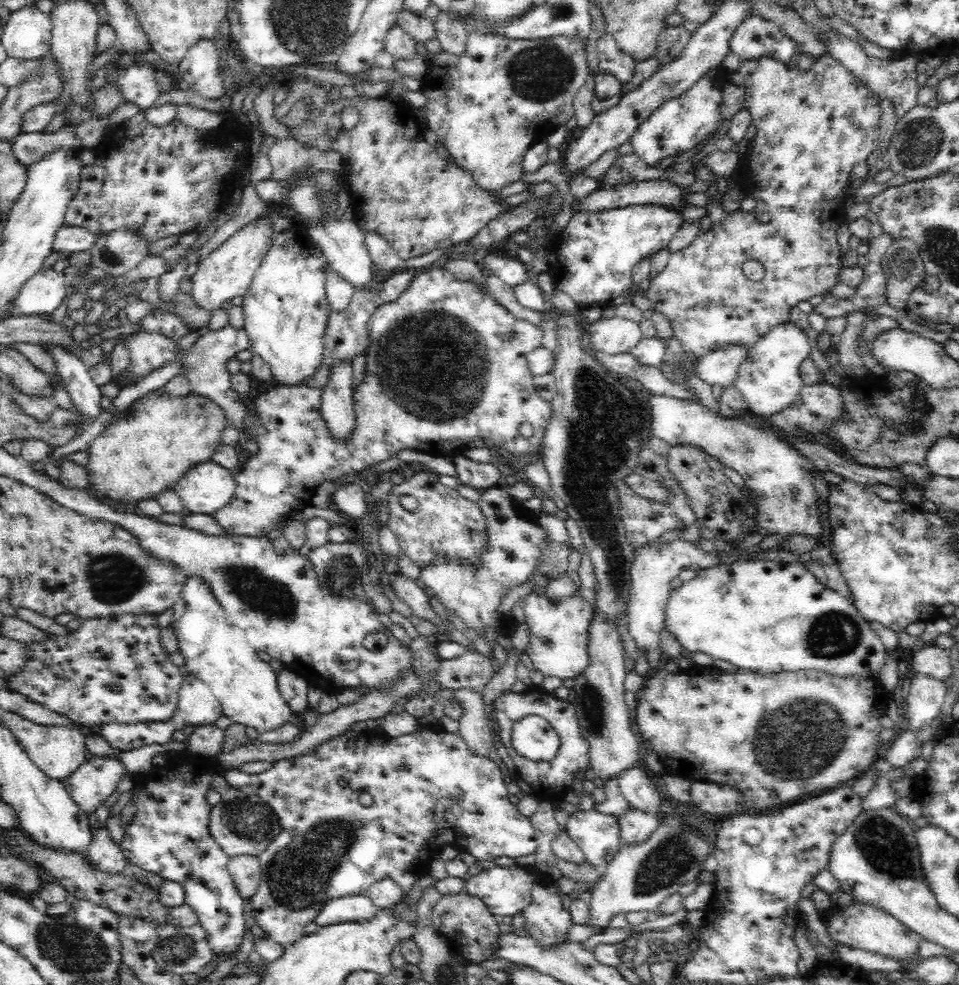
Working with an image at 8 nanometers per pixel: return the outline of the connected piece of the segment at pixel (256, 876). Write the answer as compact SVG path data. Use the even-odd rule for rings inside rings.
M232 857L227 864L227 868L240 896L244 900L251 899L256 894L260 882L259 857Z

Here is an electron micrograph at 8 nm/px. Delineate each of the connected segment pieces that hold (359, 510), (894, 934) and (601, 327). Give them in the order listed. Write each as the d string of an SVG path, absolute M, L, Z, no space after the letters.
M359 483L342 485L332 494L331 507L347 518L364 518L370 506L365 500L364 490Z
M856 900L844 908L830 903L830 906L824 909L826 912L819 912L820 920L826 926L830 940L838 947L844 946L853 950L876 952L896 959L906 959L918 949L921 936L898 920L896 916L886 912L885 909L874 908L873 905Z
M617 315L588 324L587 332L589 348L608 356L628 353L642 338L637 322Z

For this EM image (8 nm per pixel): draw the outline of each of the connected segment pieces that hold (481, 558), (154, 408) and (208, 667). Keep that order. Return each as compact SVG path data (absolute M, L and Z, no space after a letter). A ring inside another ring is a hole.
M416 471L402 484L394 485L383 499L384 507L388 509L385 527L394 534L401 553L422 571L433 567L434 563L454 563L466 574L478 578L485 567L485 554L490 548L489 522L477 502L466 500L458 490L443 486L439 477L433 471ZM402 496L413 496L418 508L413 512L406 510L400 504Z
M149 393L134 401L123 416L94 437L86 450L87 461L82 468L88 480L87 488L83 490L87 499L119 511L122 507L123 511L130 504L140 506L146 500L156 500L164 492L174 489L178 480L192 468L212 459L214 448L221 443L221 433L227 424L225 414L224 410L216 407L216 403L196 394L179 399L160 399Z
M187 576L173 608L172 621L175 622L179 650L185 657L187 672L211 686L224 716L254 728L260 735L296 722L297 714L282 698L278 673L258 657L257 650L246 640L242 630L230 624L204 576Z

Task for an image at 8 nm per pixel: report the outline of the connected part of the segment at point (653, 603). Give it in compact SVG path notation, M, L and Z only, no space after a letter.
M673 538L669 545L656 544L654 547L646 547L645 550L635 552L629 572L630 584L629 596L627 601L627 626L629 633L635 642L644 648L649 658L651 668L659 668L665 661L665 656L660 651L658 634L662 630L662 624L665 622L666 608L670 598L672 598L672 589L670 581L678 577L682 570L707 569L714 566L712 558L716 554L705 553L699 546L691 546L686 542L681 542Z

